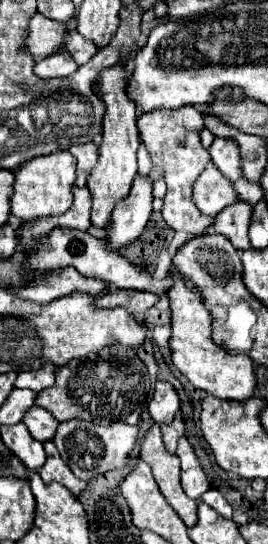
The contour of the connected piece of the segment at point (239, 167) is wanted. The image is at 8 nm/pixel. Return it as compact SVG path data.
M215 138L213 146L209 148L211 160L217 164L217 168L229 178L239 180L243 176L243 164L241 164L241 150L237 146L237 140L229 138Z

